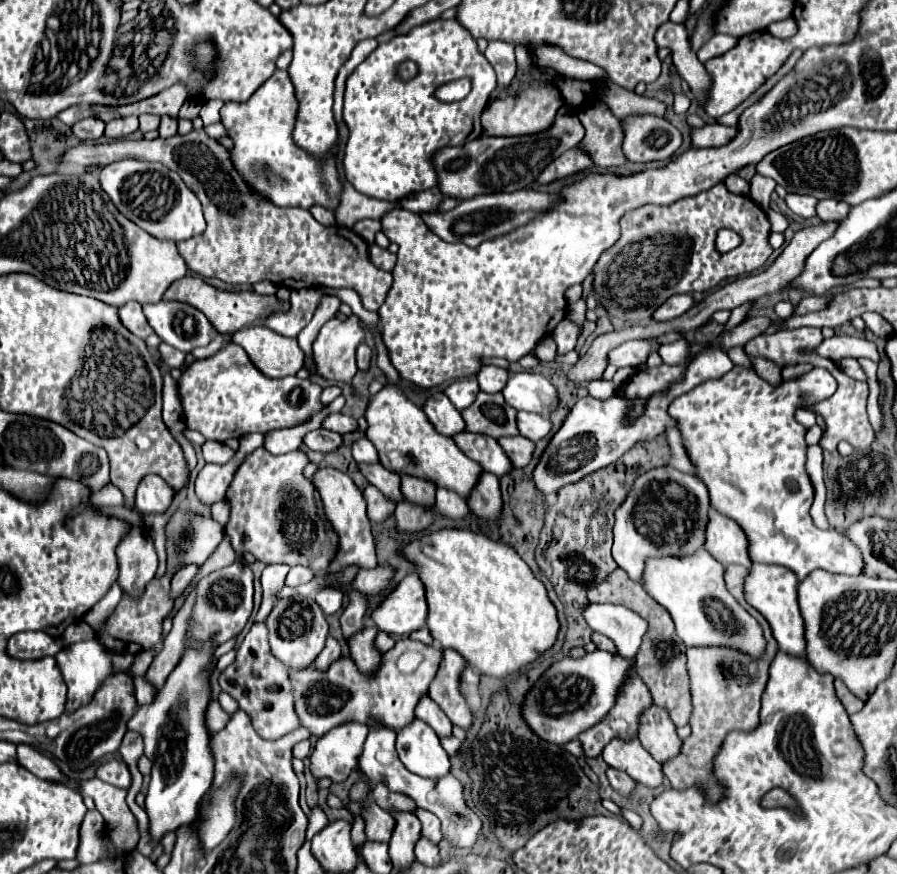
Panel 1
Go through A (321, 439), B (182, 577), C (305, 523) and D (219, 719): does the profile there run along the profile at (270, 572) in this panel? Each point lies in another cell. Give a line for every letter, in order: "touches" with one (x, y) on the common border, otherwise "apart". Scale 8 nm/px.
A: apart
B: apart
C: touches (279, 563)
D: apart

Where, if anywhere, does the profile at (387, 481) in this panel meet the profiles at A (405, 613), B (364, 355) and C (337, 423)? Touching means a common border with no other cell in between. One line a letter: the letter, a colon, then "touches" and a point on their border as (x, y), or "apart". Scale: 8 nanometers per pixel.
A: apart
B: apart
C: apart

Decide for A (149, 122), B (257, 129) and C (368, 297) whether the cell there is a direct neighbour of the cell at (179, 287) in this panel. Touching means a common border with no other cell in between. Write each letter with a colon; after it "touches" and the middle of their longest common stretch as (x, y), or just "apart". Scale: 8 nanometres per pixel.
A: apart
B: apart
C: touches (196, 274)

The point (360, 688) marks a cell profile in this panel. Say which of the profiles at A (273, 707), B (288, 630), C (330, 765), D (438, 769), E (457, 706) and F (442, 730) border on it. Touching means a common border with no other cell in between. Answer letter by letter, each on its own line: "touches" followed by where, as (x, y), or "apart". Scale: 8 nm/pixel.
A: touches (293, 699)
B: touches (302, 667)
C: touches (340, 723)
D: touches (407, 726)
E: touches (437, 672)
F: touches (417, 704)

